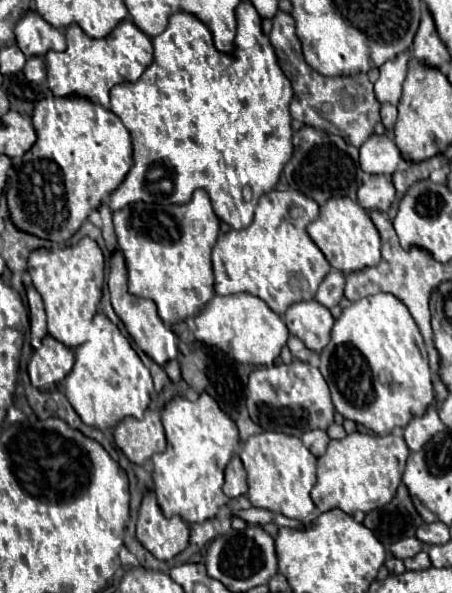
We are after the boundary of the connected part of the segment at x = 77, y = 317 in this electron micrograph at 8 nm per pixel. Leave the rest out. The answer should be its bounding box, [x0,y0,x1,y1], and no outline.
[27,237,105,349]

